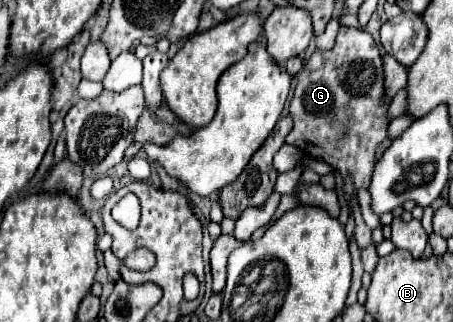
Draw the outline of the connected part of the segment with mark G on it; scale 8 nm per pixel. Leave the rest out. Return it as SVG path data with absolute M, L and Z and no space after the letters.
M341 25L335 39L335 47L329 51L317 49L303 65L303 69L297 73L297 87L295 87L289 111L291 111L289 115L293 117L293 129L285 137L285 143L337 167L343 177L351 173L353 187L367 189L375 167L375 149L385 141L387 125L389 125L385 119L387 103L385 103L385 91L383 91L383 61L373 37L363 29Z

